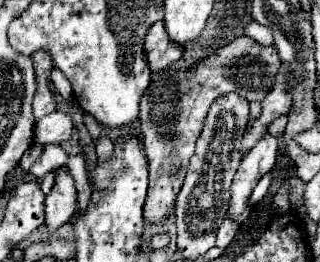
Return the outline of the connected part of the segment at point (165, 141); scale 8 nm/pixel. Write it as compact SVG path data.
M240 36L240 40L220 46L220 52L216 52L208 64L200 64L200 68L192 72L192 80L188 80L188 66L184 64L174 64L160 70L158 74L152 74L148 92L144 92L140 100L138 116L150 170L150 188L144 204L146 224L158 226L168 222L176 204L176 196L184 184L188 160L194 154L194 142L200 136L210 104L228 92L236 92L246 100L260 102L272 88L278 68L280 58L274 46L260 46L256 40Z

